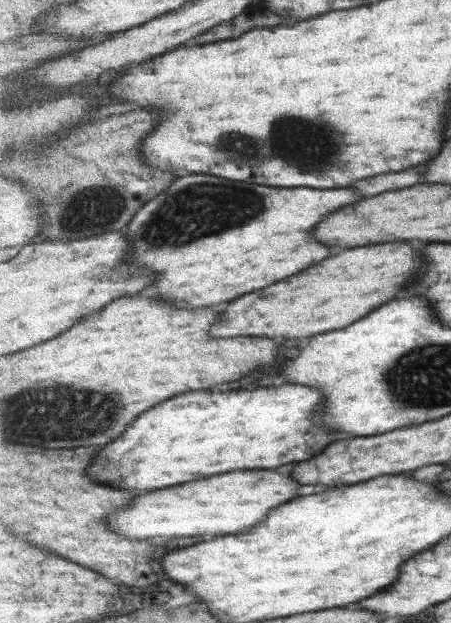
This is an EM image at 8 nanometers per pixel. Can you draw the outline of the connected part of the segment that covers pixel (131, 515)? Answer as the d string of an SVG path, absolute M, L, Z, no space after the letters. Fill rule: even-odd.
M264 469L236 471L204 481L162 489L134 499L126 509L108 517L110 530L144 541L150 537L196 537L196 535L238 535L262 523L274 507L300 497L300 483L290 475L280 475Z

